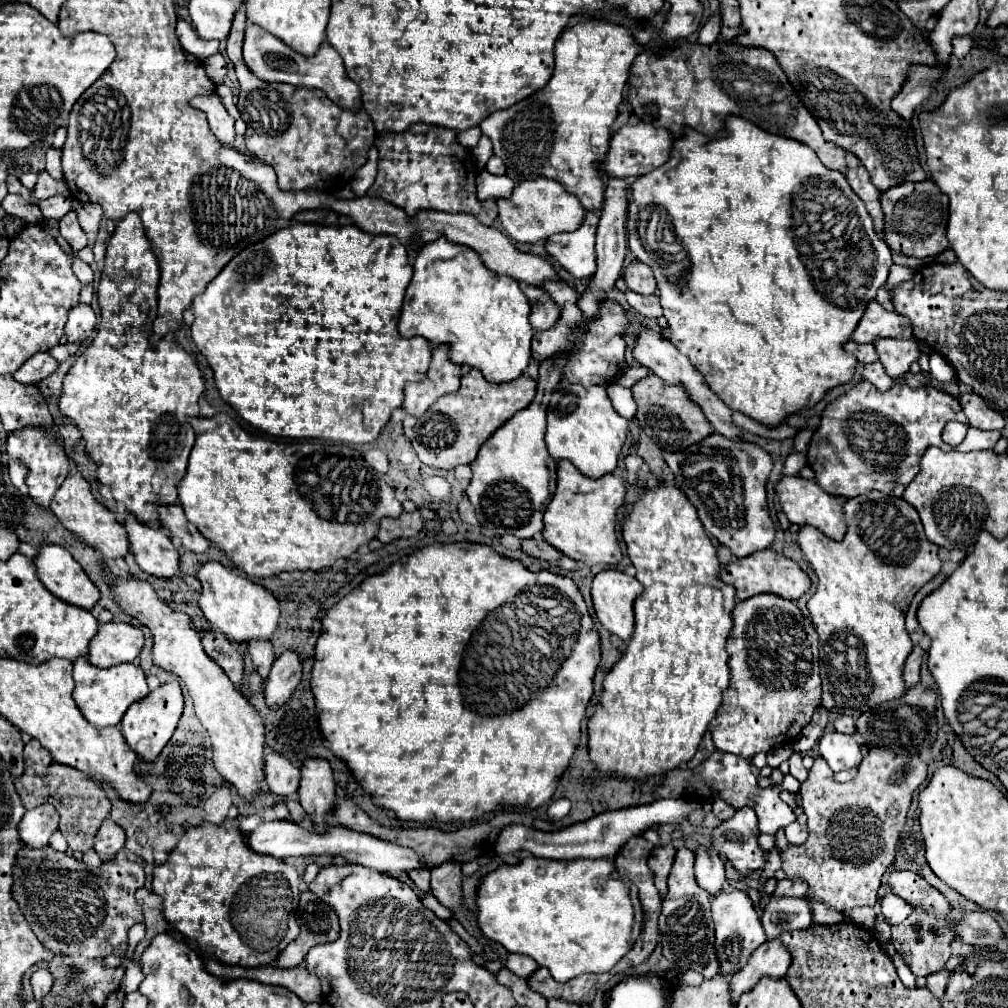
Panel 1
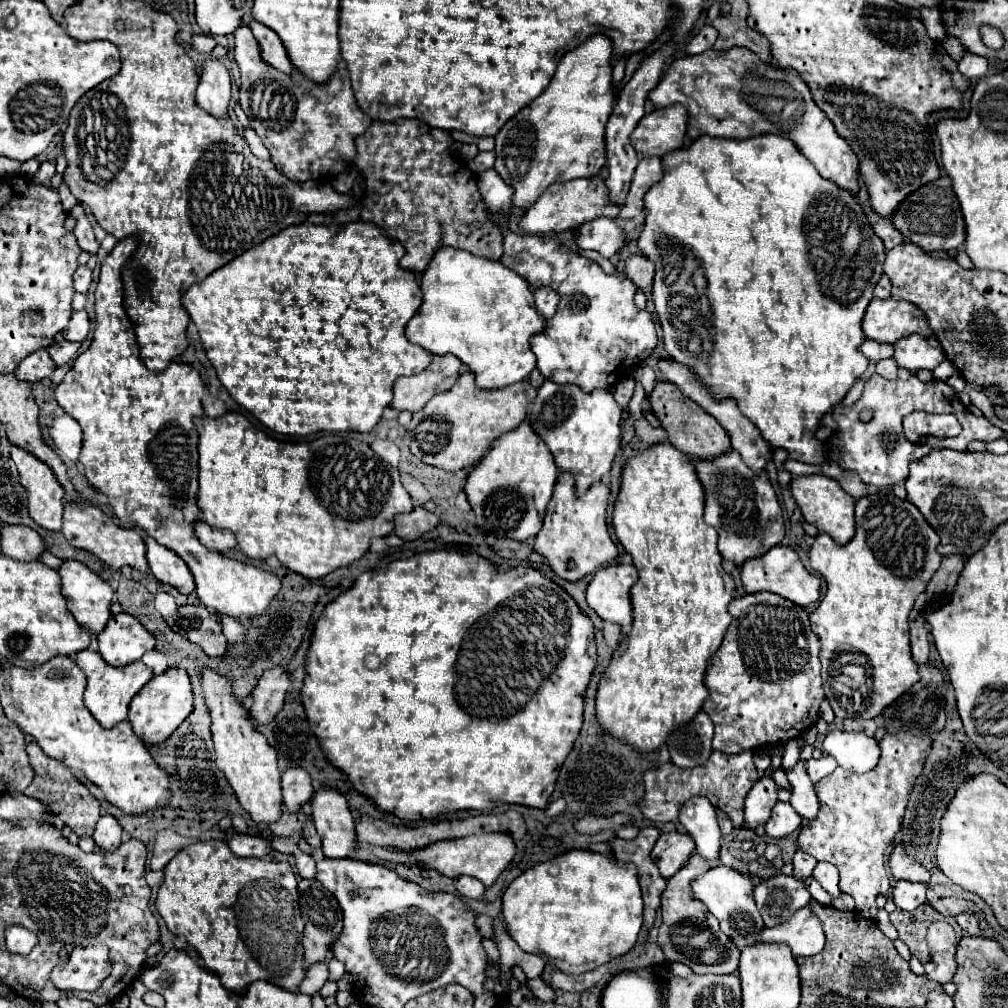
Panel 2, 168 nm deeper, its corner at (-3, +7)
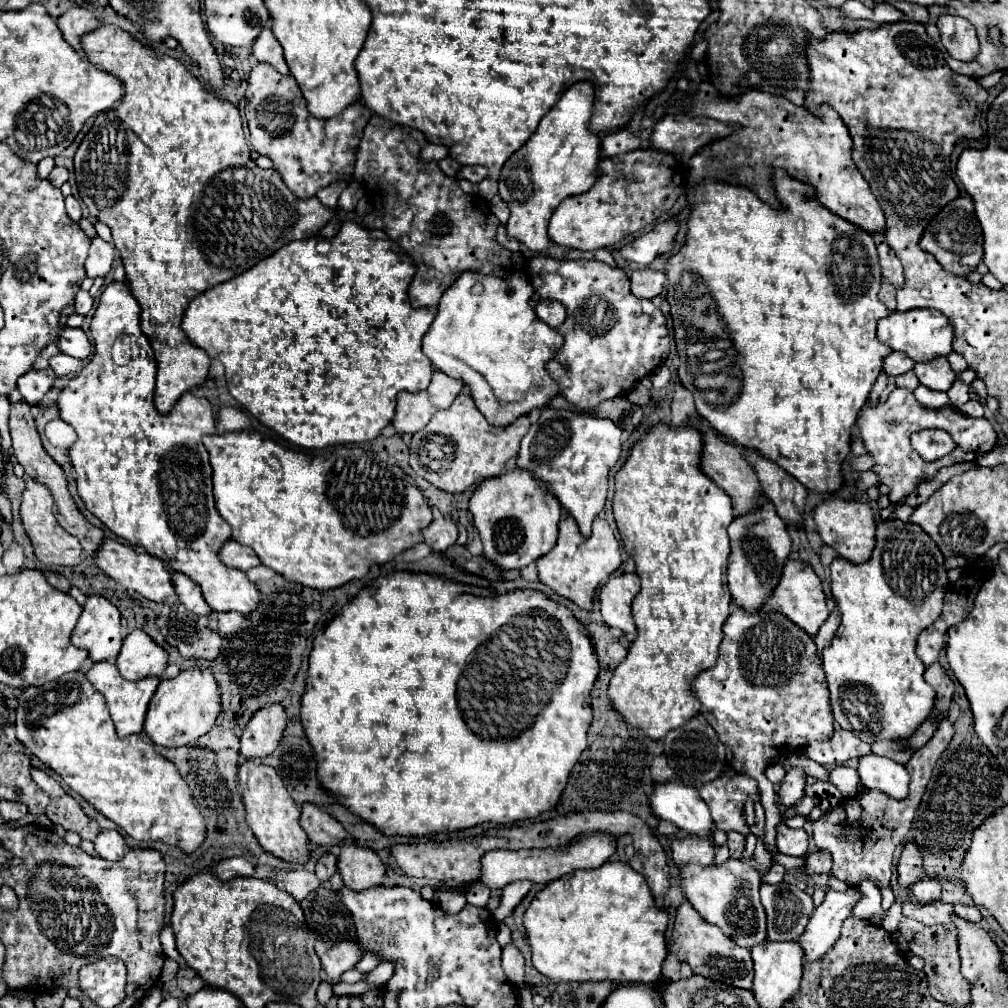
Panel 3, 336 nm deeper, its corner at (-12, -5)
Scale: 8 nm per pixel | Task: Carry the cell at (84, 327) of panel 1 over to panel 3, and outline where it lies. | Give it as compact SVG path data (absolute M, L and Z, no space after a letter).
M64 328L60 332L58 348L64 354L68 354L72 358L78 358L78 360L86 360L92 354L92 344L86 338L86 334L84 334L82 328Z

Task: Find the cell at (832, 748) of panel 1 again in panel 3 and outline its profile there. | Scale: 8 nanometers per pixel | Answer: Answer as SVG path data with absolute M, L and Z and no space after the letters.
M870 752L858 758L856 770L864 788L878 788L888 792L892 798L904 798L908 794L910 776L902 764L890 758L882 758Z

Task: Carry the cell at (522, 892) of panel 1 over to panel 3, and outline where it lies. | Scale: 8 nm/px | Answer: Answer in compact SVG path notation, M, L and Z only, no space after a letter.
M604 862L600 868L592 868L592 870L576 870L570 874L564 874L562 878L546 884L540 892L536 892L536 896L532 898L530 906L524 912L524 928L526 928L526 936L532 948L532 964L538 972L542 972L544 976L552 978L552 982L588 982L588 980L614 980L614 982L654 982L660 976L660 966L666 958L666 942L664 942L664 932L666 932L666 924L668 924L668 916L664 910L660 910L648 890L648 884L644 876L640 876L638 872L634 872L628 864L624 862Z

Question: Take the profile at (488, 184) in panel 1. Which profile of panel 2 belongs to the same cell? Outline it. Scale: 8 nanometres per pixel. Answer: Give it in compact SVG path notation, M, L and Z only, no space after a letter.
M487 170L477 178L479 192L489 206L494 222L503 235L503 258L511 270L519 272L531 288L551 286L559 292L561 302L545 330L531 338L531 350L537 356L539 372L555 384L577 384L583 392L597 388L609 390L619 380L631 376L657 346L657 332L647 310L639 310L633 302L635 284L625 274L605 274L601 266L579 252L567 250L559 240L537 234L513 234L505 220L499 223L496 214L509 211L511 188L507 188L495 170Z

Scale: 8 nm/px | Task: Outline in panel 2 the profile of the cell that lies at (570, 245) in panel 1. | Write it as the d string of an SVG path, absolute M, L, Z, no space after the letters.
M599 218L583 224L575 242L581 250L597 250L601 256L611 258L625 246L625 230L611 218Z

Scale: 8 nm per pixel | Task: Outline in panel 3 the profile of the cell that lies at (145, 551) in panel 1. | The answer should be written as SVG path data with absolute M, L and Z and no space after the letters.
M170 570L170 576L174 580L174 588L176 588L176 594L178 594L178 602L186 610L190 610L192 614L198 614L198 616L210 614L210 608L208 608L208 604L202 598L200 586L194 580L190 580L188 576L184 576L182 572L172 572L172 570Z

